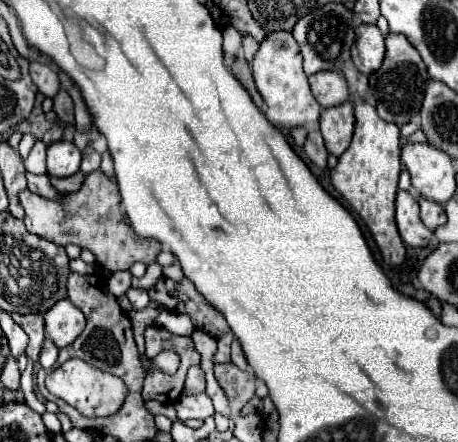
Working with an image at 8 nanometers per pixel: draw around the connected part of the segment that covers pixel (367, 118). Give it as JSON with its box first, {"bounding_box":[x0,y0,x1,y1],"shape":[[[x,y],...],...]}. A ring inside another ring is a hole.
{"bounding_box":[331,97,405,265],"shape":[[[355,97],[353,107],[355,107],[353,141],[349,149],[339,157],[337,167],[331,171],[331,183],[345,199],[349,199],[353,209],[373,229],[383,259],[391,265],[399,265],[405,259],[405,245],[395,227],[395,193],[401,173],[399,127],[383,121],[377,115],[375,107],[365,103],[361,97]]]}

